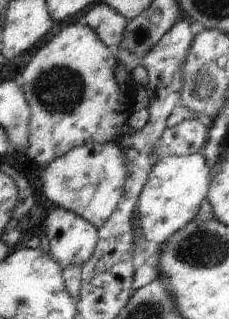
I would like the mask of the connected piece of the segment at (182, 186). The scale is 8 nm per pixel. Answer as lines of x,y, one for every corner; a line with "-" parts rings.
203,150
192,155
162,158
155,164
138,200
140,226
146,241
164,246
164,242
168,242
172,234
176,234
196,218
202,201
208,198
208,190
212,186
211,169

